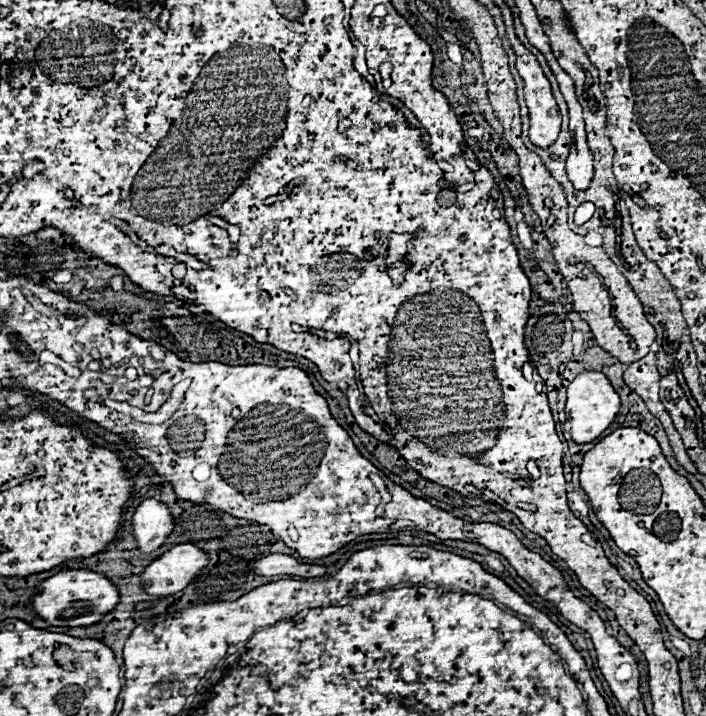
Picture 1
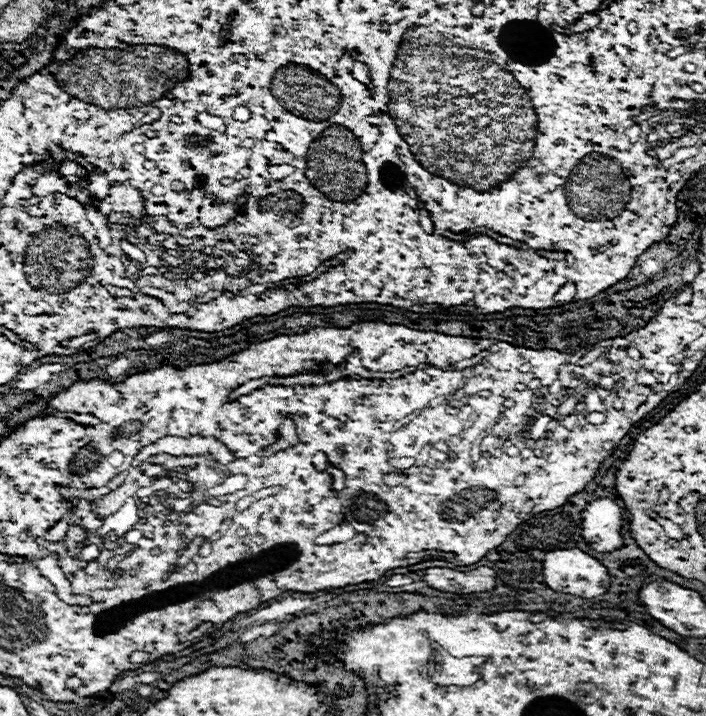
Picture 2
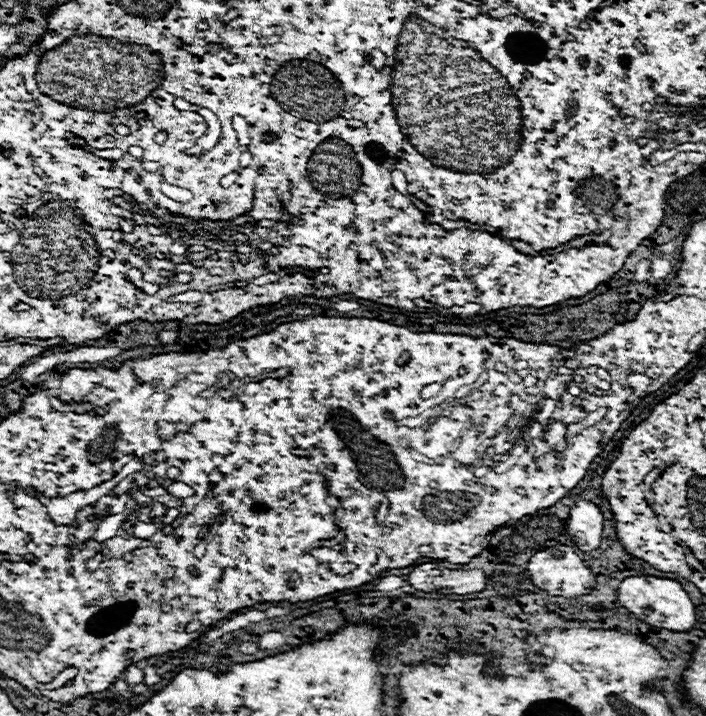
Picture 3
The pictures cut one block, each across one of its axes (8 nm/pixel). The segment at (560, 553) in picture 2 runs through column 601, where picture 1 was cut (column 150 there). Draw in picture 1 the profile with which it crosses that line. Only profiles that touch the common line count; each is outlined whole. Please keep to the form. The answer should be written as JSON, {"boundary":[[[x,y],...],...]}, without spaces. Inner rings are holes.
{"boundary":[[[176,544],[144,568],[142,588],[154,596],[170,596],[186,588],[206,564],[206,554],[200,548]]]}

